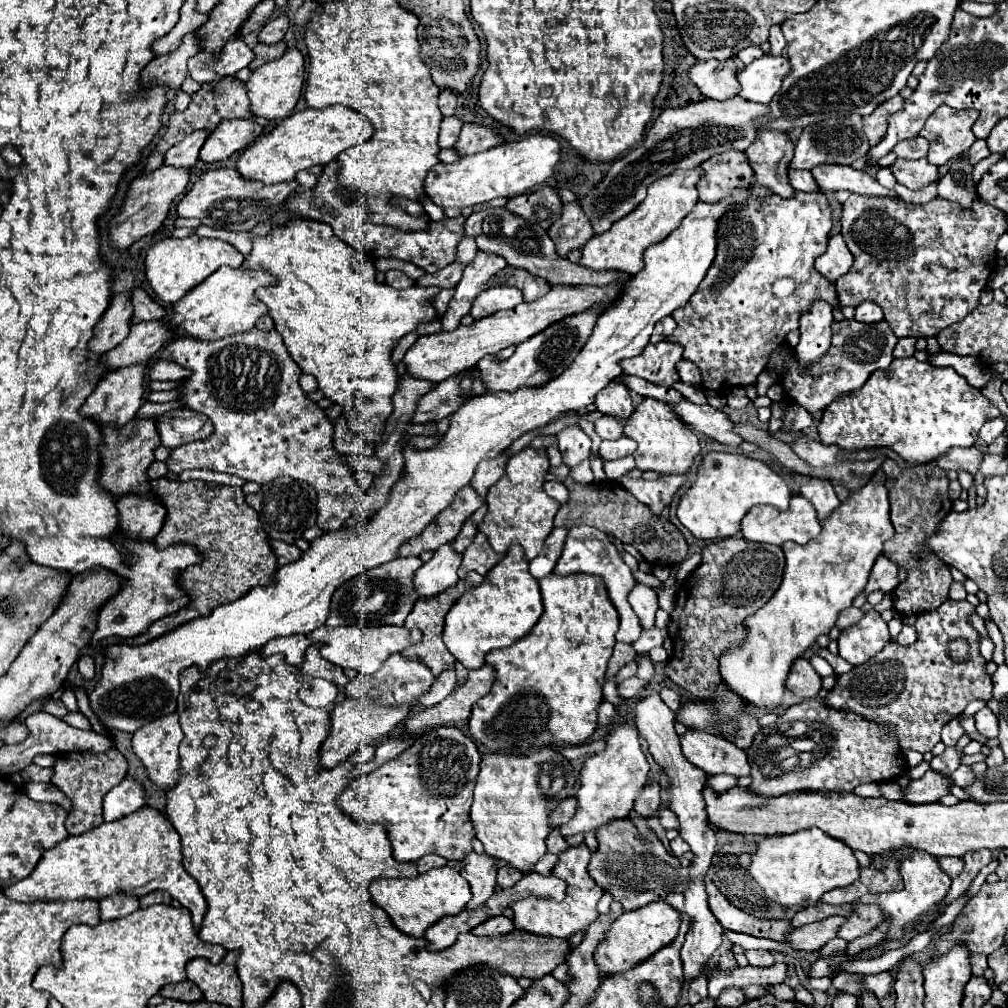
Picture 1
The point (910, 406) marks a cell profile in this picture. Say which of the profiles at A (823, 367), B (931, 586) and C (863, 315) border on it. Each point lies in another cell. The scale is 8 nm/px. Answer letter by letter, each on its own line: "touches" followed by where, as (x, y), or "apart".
A: touches (859, 387)
B: touches (924, 462)
C: apart

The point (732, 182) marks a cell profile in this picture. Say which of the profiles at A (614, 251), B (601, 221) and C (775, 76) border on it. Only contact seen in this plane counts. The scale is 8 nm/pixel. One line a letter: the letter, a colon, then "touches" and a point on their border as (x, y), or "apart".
A: touches (699, 180)
B: touches (723, 152)
C: apart

